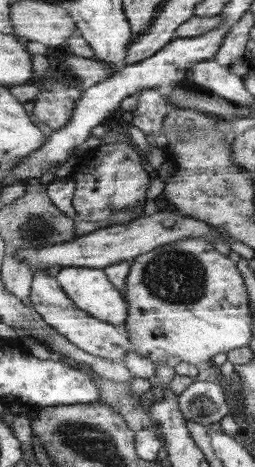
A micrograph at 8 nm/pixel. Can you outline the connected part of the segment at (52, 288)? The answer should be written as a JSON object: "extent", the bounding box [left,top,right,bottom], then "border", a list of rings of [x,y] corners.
{"extent":[30,268,131,363],"border":[[[34,268],[30,305],[42,315],[50,327],[54,327],[60,335],[64,335],[74,345],[89,351],[92,355],[103,357],[111,362],[124,363],[125,356],[130,351],[131,339],[122,328],[114,324],[105,323],[103,320],[90,316],[82,308],[78,308],[72,299],[60,286],[60,283],[50,275],[46,275],[48,268]]]}

